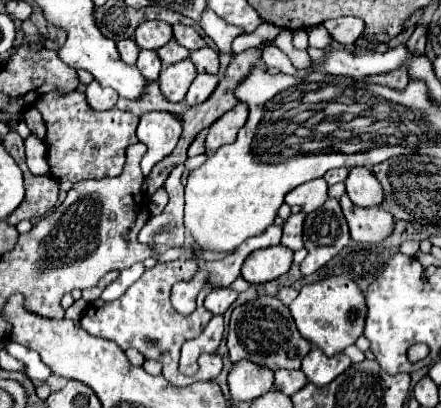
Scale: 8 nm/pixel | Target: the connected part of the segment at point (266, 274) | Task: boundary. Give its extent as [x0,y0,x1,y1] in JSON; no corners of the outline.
[242,244,292,284]

